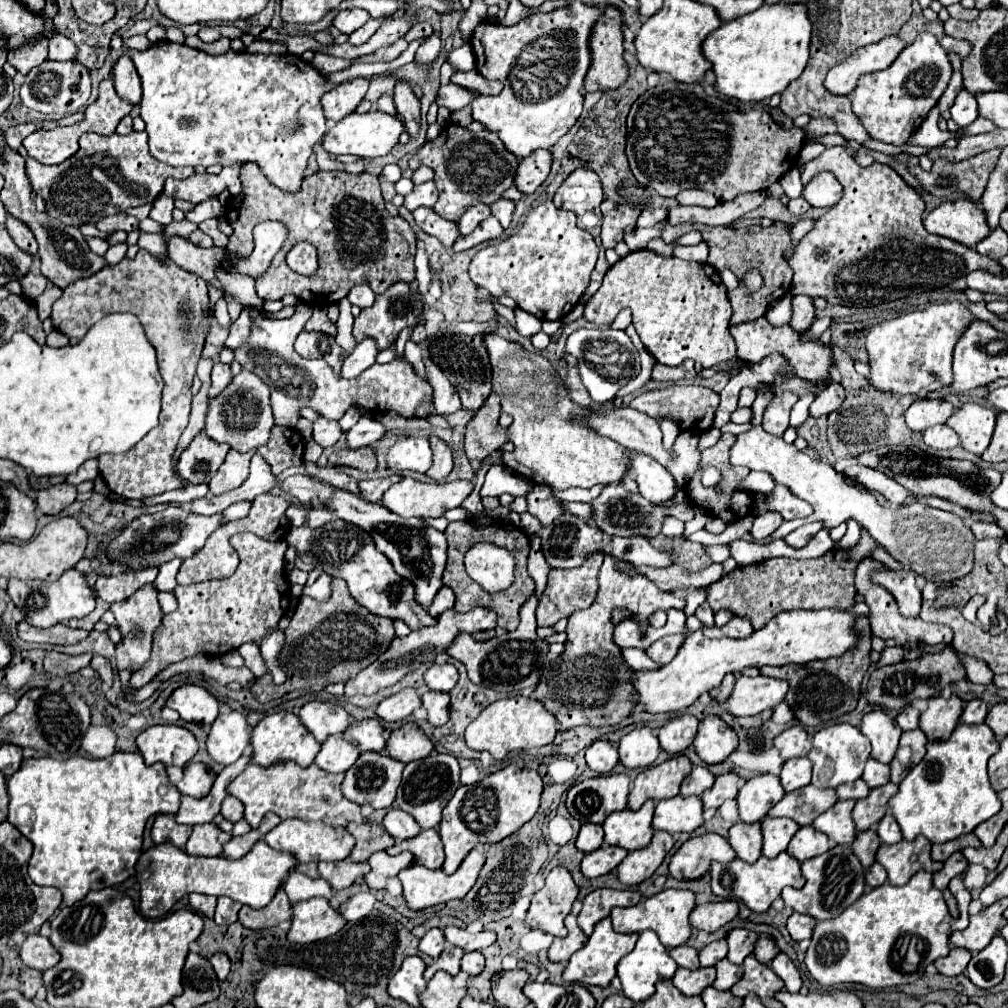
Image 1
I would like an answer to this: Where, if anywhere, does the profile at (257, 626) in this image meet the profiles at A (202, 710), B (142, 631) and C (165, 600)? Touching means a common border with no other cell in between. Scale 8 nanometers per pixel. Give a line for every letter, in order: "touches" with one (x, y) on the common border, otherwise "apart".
A: apart
B: touches (152, 645)
C: touches (176, 603)

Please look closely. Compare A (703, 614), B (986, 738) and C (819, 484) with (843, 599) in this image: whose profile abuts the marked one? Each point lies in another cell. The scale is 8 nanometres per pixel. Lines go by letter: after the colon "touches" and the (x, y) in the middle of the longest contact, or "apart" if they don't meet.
A: touches (710, 606)
B: apart
C: touches (870, 536)

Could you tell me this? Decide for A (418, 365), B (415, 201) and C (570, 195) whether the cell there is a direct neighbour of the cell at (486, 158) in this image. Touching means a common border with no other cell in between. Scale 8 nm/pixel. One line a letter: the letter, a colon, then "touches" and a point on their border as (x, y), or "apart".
A: apart
B: touches (437, 193)
C: apart

